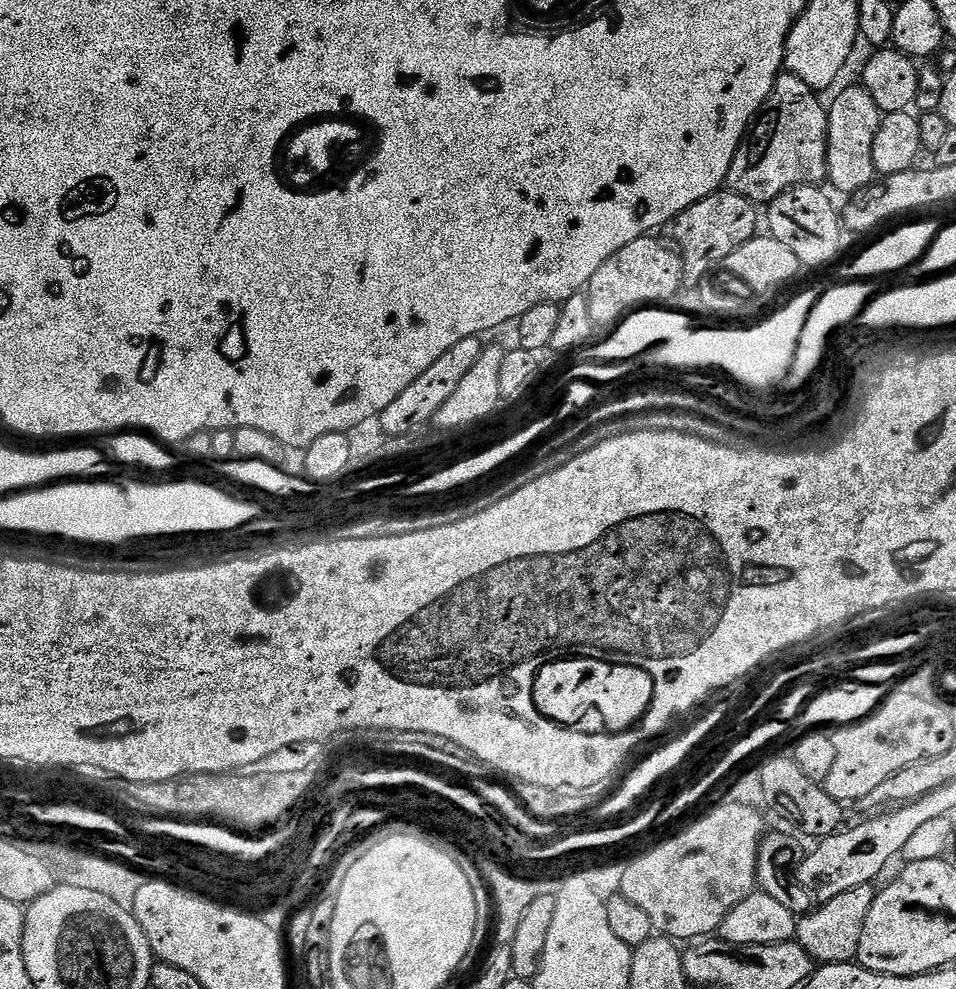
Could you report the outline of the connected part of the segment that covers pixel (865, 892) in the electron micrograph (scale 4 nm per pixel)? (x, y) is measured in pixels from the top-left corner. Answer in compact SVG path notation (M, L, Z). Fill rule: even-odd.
M872 884L856 887L821 903L799 919L796 938L811 954L813 961L820 964L842 964L851 963L855 959L865 928L865 920L870 906L876 901L877 891L877 887Z

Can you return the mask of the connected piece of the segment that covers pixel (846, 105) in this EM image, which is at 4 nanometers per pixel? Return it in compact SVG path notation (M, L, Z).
M862 86L844 88L828 109L828 179L840 192L855 194L862 191L877 179L874 166L874 134L878 134L878 126L882 113L878 102Z

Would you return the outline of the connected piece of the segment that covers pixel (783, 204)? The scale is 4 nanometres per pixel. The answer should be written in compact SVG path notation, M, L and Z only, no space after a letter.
M804 185L782 193L769 204L769 233L788 246L798 256L803 267L818 268L830 263L840 252L844 228L838 208L835 208L825 189Z

